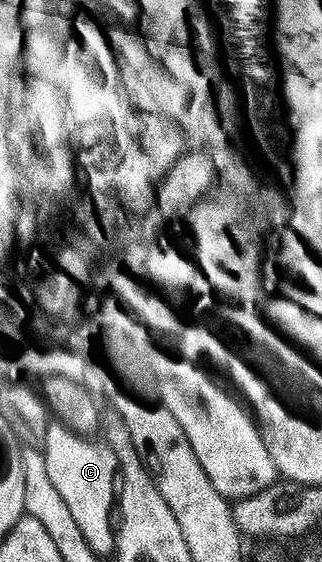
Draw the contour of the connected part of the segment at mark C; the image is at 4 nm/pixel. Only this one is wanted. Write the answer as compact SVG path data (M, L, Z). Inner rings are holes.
M58 423L48 424L42 434L41 452L45 459L45 471L57 487L57 495L65 499L65 507L69 507L69 515L85 531L91 531L95 525L95 517L112 516L117 505L117 466L115 453L110 445L90 441L90 436L75 433Z

